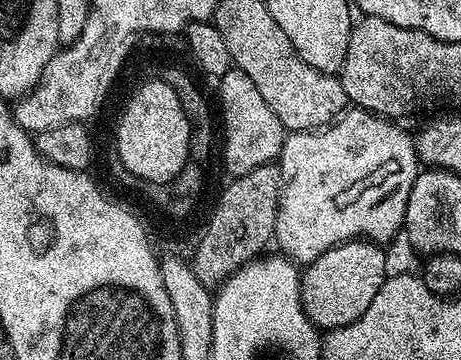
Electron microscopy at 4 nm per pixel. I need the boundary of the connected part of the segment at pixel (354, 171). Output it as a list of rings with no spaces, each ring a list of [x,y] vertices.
[[[351,106],[346,109],[338,118],[331,121],[325,128],[308,130],[305,132],[287,132],[283,141],[283,148],[279,152],[278,165],[279,173],[283,175],[283,189],[279,191],[279,209],[275,219],[274,243],[279,243],[278,251],[287,259],[295,261],[296,265],[306,266],[312,264],[325,250],[336,248],[339,244],[345,244],[348,240],[366,238],[372,242],[384,242],[391,240],[395,235],[400,235],[403,228],[405,210],[409,202],[409,190],[413,190],[413,182],[421,171],[421,161],[417,151],[416,141],[403,128],[398,128],[396,121],[391,118],[384,118],[368,112],[366,108]]]

